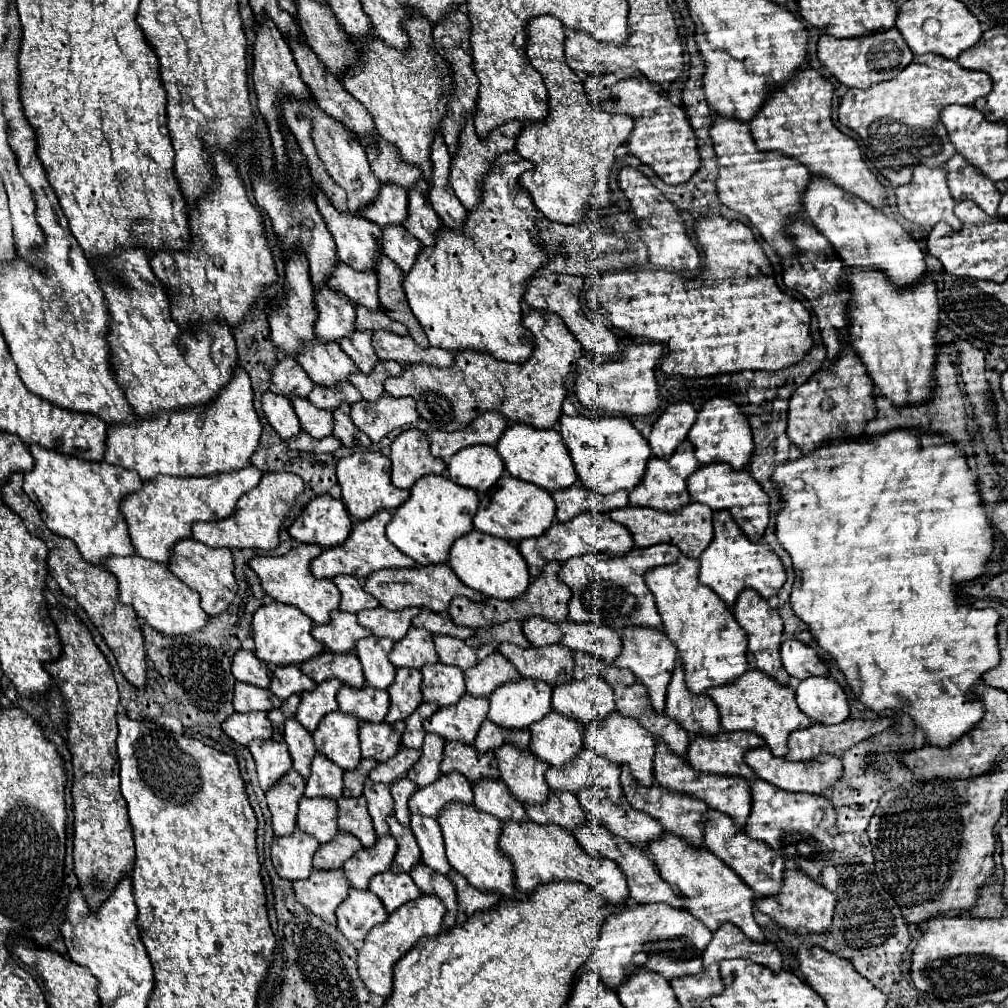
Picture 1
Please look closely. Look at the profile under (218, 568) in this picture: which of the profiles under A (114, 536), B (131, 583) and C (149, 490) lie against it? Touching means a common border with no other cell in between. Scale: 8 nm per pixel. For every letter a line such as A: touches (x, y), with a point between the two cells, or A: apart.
A: apart
B: touches (191, 589)
C: touches (174, 546)

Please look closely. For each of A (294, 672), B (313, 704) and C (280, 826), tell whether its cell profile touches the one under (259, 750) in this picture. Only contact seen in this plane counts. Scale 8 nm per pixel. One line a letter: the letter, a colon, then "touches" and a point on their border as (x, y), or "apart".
A: apart
B: apart
C: touches (279, 780)

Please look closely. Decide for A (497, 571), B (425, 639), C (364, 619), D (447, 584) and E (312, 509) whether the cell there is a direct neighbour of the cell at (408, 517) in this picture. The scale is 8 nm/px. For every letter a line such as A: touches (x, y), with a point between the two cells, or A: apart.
A: touches (454, 542)
B: apart
C: apart
D: touches (432, 564)
E: apart

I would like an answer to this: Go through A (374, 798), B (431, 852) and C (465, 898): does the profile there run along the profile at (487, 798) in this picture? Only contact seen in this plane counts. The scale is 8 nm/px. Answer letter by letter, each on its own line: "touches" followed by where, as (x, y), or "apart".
A: apart
B: apart
C: apart

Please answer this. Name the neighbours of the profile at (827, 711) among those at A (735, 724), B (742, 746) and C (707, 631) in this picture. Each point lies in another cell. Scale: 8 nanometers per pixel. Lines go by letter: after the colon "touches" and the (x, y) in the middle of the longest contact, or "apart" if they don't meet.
A: touches (798, 706)
B: apart
C: apart

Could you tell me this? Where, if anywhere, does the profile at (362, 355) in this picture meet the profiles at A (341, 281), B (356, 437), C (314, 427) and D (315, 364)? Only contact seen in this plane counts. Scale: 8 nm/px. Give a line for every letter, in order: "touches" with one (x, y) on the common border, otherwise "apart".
A: apart
B: apart
C: apart
D: touches (349, 357)

